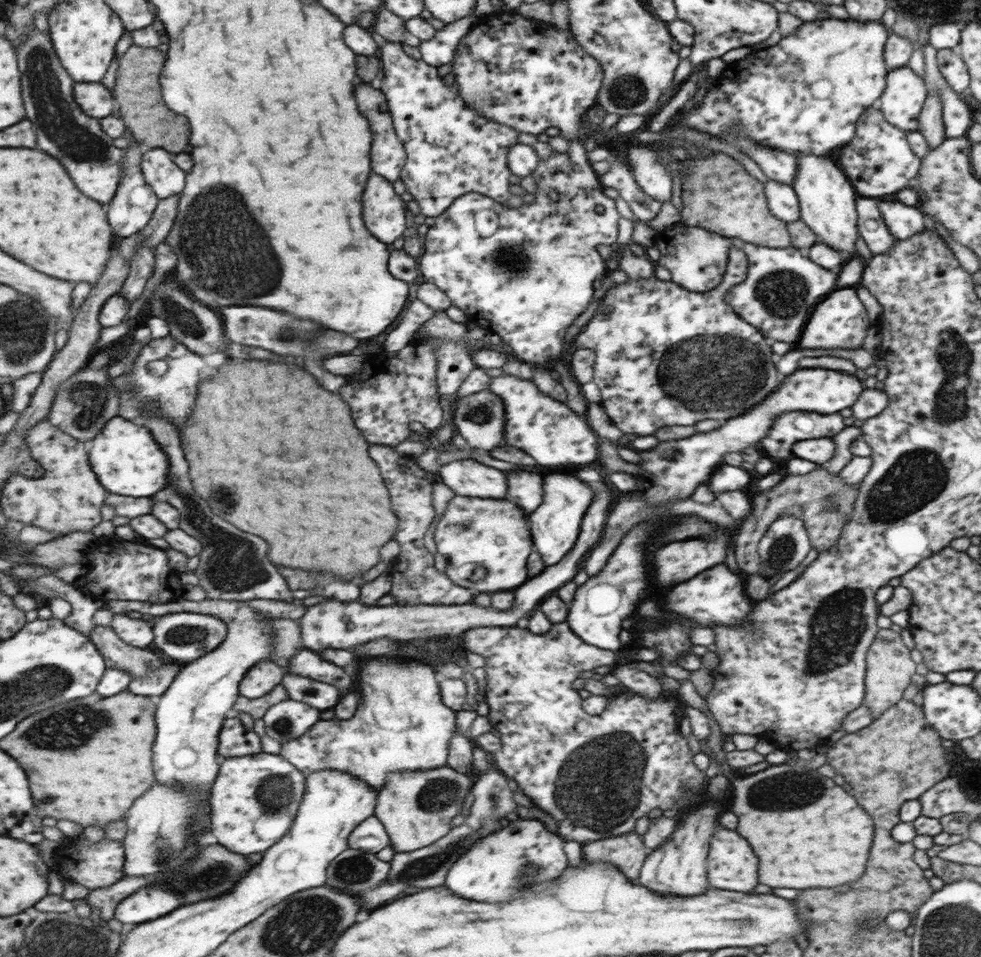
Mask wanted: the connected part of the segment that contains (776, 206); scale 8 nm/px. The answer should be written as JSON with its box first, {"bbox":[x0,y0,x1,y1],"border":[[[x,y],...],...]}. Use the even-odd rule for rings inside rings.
{"bbox":[764,180,800,222],"border":[[[768,180],[764,183],[768,209],[783,222],[795,222],[800,219],[800,205],[796,193],[784,183]]]}

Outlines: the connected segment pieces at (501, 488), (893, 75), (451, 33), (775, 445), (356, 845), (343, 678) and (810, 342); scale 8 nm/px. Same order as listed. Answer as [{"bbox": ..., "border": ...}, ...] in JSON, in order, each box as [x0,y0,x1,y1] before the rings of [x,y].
[{"bbox":[439,460,507,499],"border":[[[453,460],[439,467],[439,481],[457,496],[507,499],[507,480],[503,472],[473,460]]]},{"bbox":[876,67,925,131],"border":[[[902,67],[888,73],[887,85],[876,106],[883,112],[884,119],[902,131],[919,131],[917,116],[923,109],[925,86],[909,70]]]},{"bbox":[417,14,477,67],"border":[[[474,14],[461,18],[459,21],[453,21],[443,26],[439,31],[433,34],[434,38],[427,41],[421,41],[417,47],[420,53],[420,60],[433,67],[441,67],[454,58],[454,50],[458,41],[464,34],[469,32],[469,28],[477,22]]]},{"bbox":[761,412,843,460],"border":[[[785,412],[781,414],[767,436],[761,440],[765,454],[789,460],[791,444],[809,438],[830,438],[843,430],[843,417],[835,414],[815,414],[815,412]]]},{"bbox":[349,816,390,854],"border":[[[376,816],[362,820],[349,832],[349,849],[375,854],[390,844],[383,825]]]},{"bbox":[289,650,349,692],"border":[[[301,650],[297,656],[293,656],[293,662],[289,662],[289,672],[305,674],[305,678],[317,678],[319,682],[329,682],[341,688],[341,692],[349,690],[349,674],[343,668],[323,660],[313,650]]]},{"bbox":[797,288,867,350],"border":[[[842,288],[829,294],[829,298],[825,298],[821,302],[821,306],[817,306],[817,310],[813,312],[813,318],[809,320],[809,326],[805,326],[805,334],[801,334],[801,338],[797,340],[797,346],[801,350],[805,350],[805,348],[807,350],[861,348],[865,330],[867,330],[867,316],[865,316],[863,304],[857,300],[853,288]]]}]

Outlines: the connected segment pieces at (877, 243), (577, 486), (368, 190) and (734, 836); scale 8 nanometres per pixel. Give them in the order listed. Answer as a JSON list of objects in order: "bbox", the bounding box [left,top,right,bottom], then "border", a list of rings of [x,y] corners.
[{"bbox":[856,198,894,255],"border":[[[857,198],[856,202],[861,240],[865,242],[872,255],[885,252],[894,241],[883,224],[877,205],[871,198]]]},{"bbox":[529,474,596,566],"border":[[[563,474],[545,476],[542,490],[543,502],[529,516],[529,526],[533,526],[532,541],[537,542],[537,554],[541,556],[545,566],[551,566],[559,562],[569,552],[569,546],[572,548],[575,540],[578,540],[577,532],[580,532],[585,512],[588,512],[593,500],[596,500],[596,492],[588,483]]]},{"bbox":[365,175,409,244],"border":[[[380,175],[369,178],[369,186],[365,186],[365,226],[385,244],[397,242],[409,230],[409,206],[405,198],[397,194],[393,182]]]},{"bbox":[707,826,757,892],"border":[[[717,826],[717,834],[711,833],[709,839],[707,880],[710,888],[733,892],[751,892],[757,886],[757,856],[753,856],[745,838],[733,830]]]}]

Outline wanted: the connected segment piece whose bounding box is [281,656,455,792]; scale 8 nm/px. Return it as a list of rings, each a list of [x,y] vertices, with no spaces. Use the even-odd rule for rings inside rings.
[[[387,656],[363,658],[357,682],[361,686],[361,710],[349,718],[349,722],[336,719],[319,721],[309,732],[298,739],[282,743],[281,755],[292,762],[303,774],[320,773],[321,770],[349,772],[361,782],[368,783],[376,792],[384,788],[388,777],[397,772],[421,772],[435,770],[447,764],[448,746],[455,732],[455,712],[439,700],[437,682],[429,665],[417,662],[401,662],[403,658]]]

